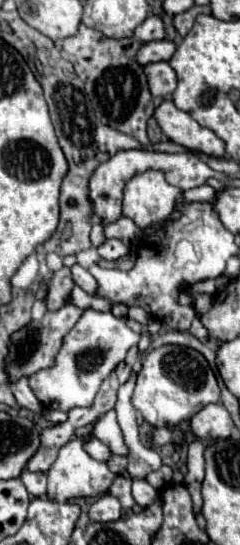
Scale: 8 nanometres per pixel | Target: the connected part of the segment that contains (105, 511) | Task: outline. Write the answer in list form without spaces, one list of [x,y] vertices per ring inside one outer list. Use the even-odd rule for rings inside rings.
[[[101,495],[89,509],[91,521],[117,521],[121,517],[121,503],[113,495]]]

